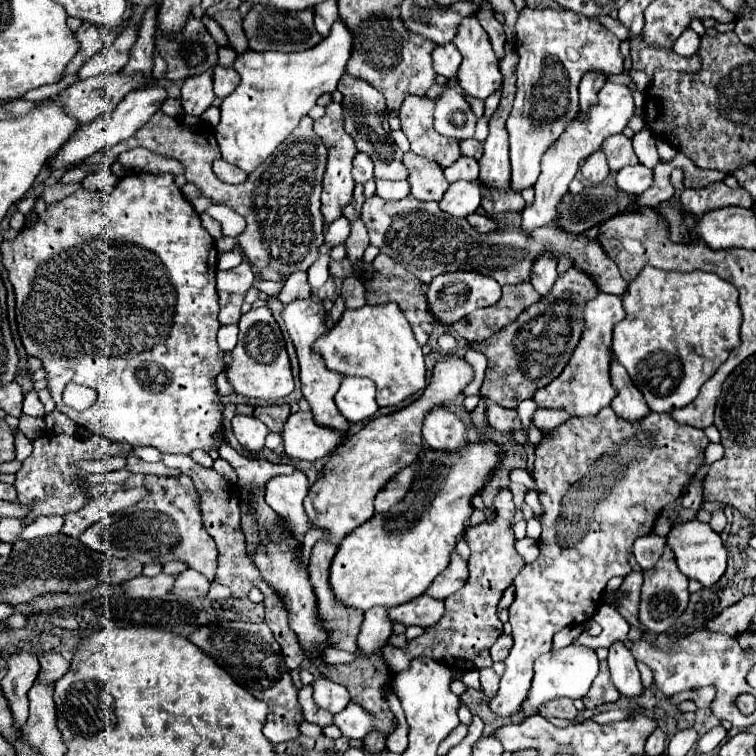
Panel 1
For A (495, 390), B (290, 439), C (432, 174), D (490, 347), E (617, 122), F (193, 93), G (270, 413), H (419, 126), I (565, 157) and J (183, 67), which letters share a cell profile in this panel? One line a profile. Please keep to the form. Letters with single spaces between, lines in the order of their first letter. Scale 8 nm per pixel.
A D
B
C
E I
F
G
H
J

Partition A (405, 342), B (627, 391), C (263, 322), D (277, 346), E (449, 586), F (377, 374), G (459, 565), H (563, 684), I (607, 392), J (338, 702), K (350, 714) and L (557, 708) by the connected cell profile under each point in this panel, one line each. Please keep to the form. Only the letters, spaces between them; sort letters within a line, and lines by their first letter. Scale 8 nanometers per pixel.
A F
B
C D
E G
H
I
J
K
L

